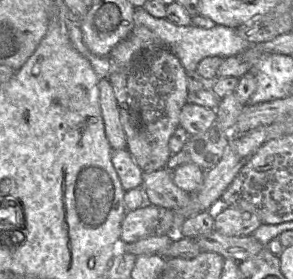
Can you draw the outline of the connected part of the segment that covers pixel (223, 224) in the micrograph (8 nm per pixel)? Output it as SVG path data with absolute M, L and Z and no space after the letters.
M226 207L215 215L213 230L226 236L248 236L261 224L259 218L250 212Z

